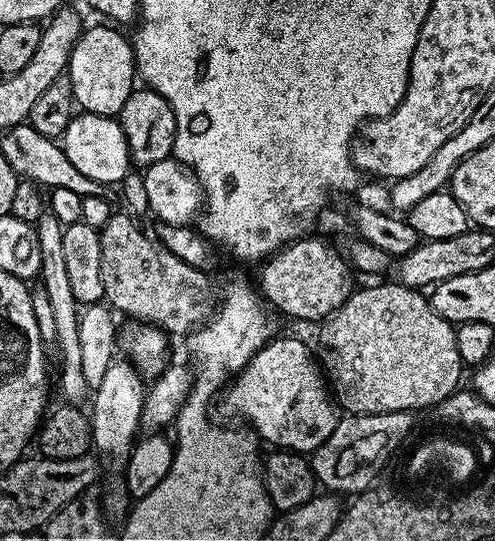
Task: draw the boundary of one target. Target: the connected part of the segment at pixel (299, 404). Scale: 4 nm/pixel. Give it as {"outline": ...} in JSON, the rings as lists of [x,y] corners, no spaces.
{"outline":[[[278,338],[266,343],[254,354],[244,369],[219,393],[210,408],[211,417],[218,422],[236,420],[245,424],[263,443],[271,442],[271,447],[280,450],[293,450],[303,456],[320,448],[332,432],[340,417],[340,407],[328,385],[324,373],[313,349],[310,350],[298,338]]]}

